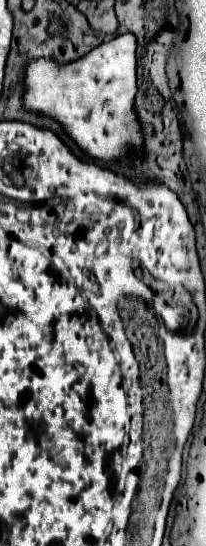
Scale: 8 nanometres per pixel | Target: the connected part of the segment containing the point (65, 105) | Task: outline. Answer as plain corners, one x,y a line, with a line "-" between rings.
124,33
98,45
86,57
58,65
52,59
34,59
26,67
24,107
50,115
64,125
68,135
96,159
120,159
128,145
142,151
142,135
134,117
136,97
136,37

